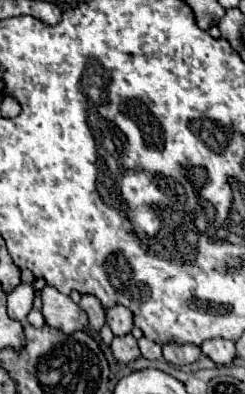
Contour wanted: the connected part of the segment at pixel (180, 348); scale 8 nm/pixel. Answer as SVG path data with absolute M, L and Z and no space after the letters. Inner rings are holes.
M166 343L164 345L164 359L172 365L190 365L198 361L202 355L202 349L198 345L178 345L178 343Z

